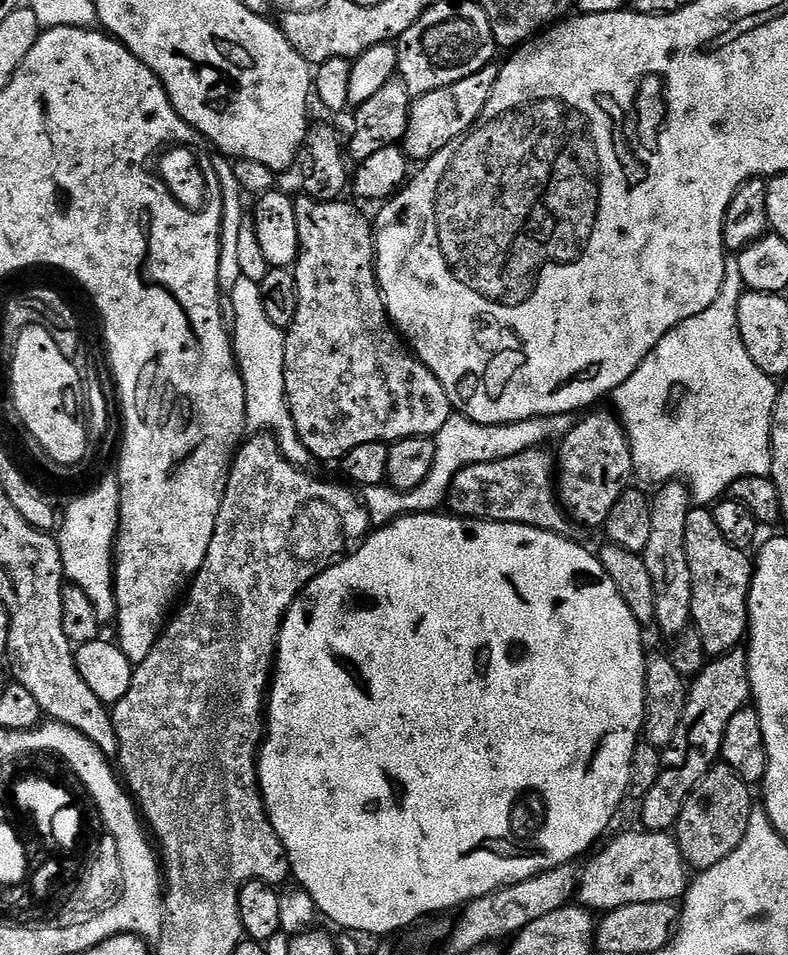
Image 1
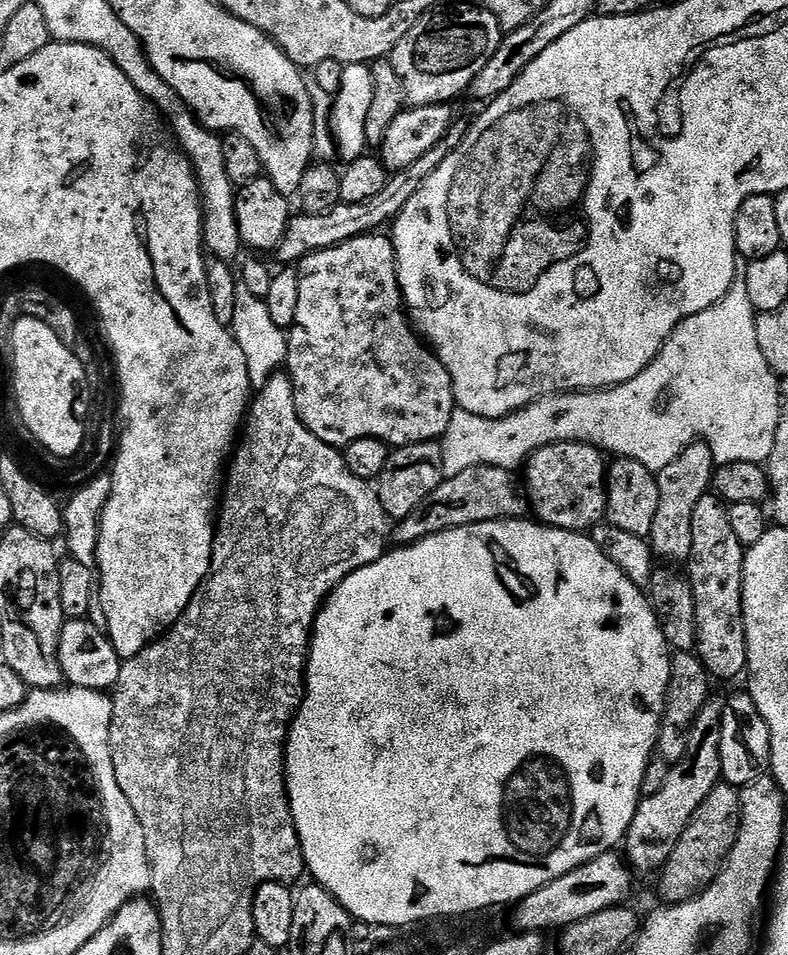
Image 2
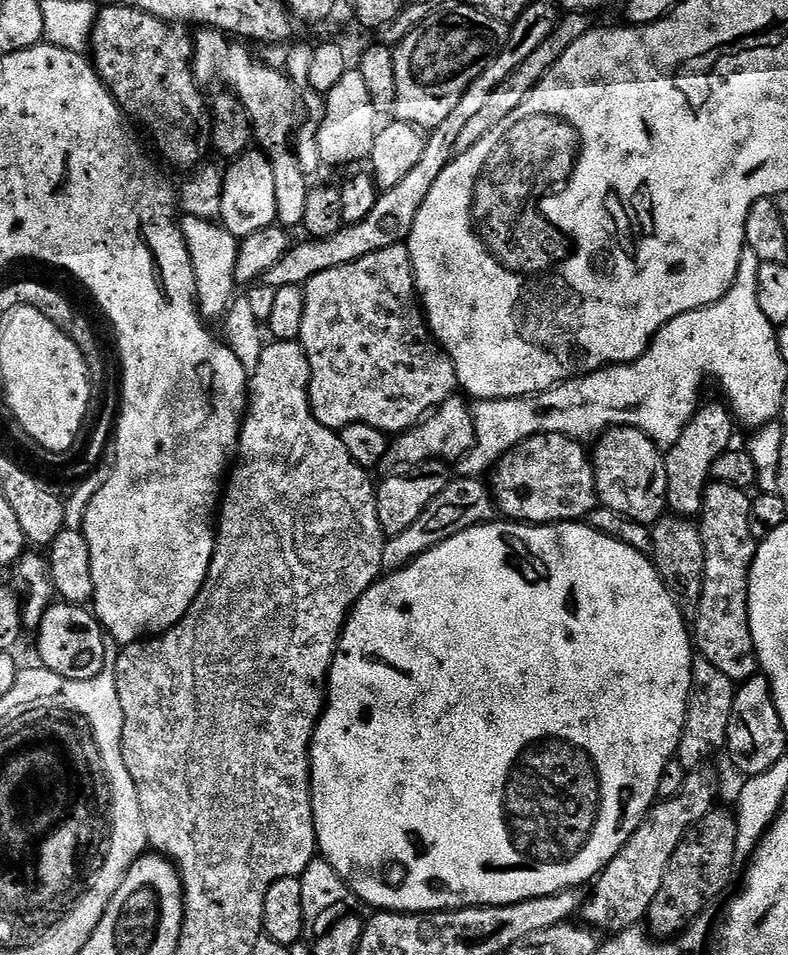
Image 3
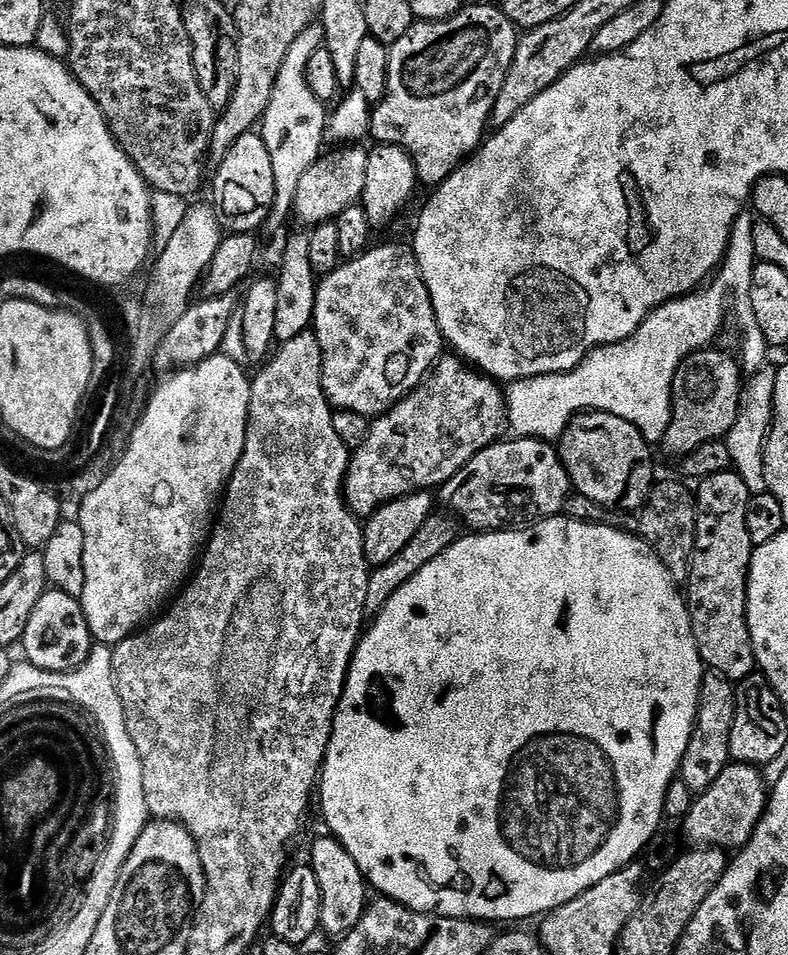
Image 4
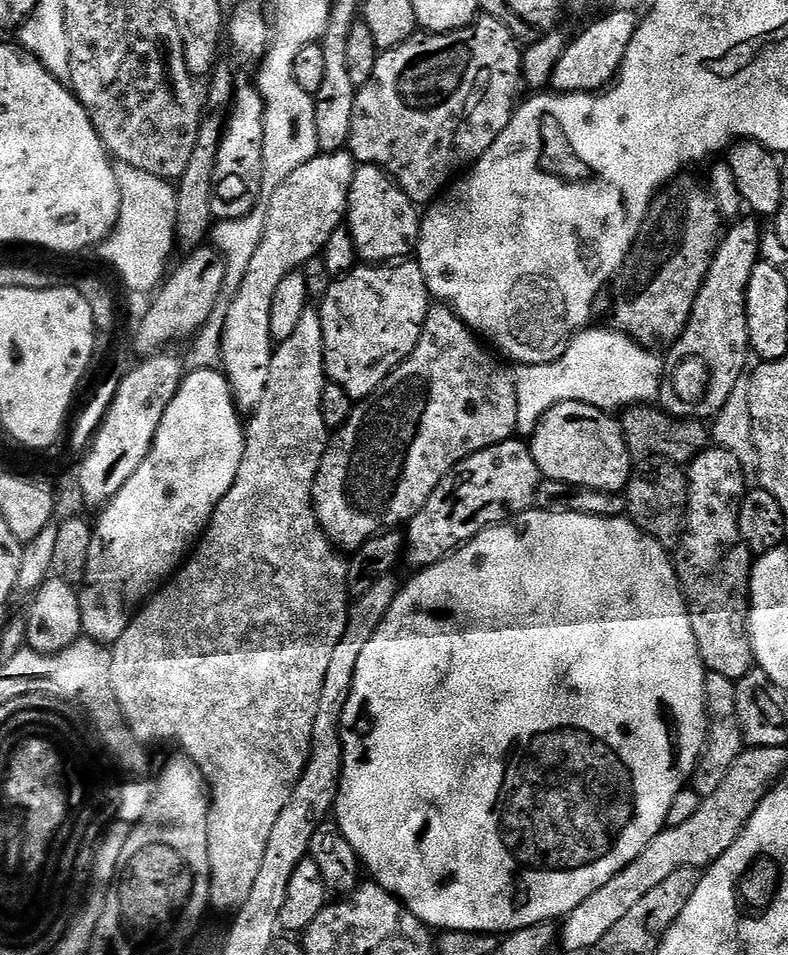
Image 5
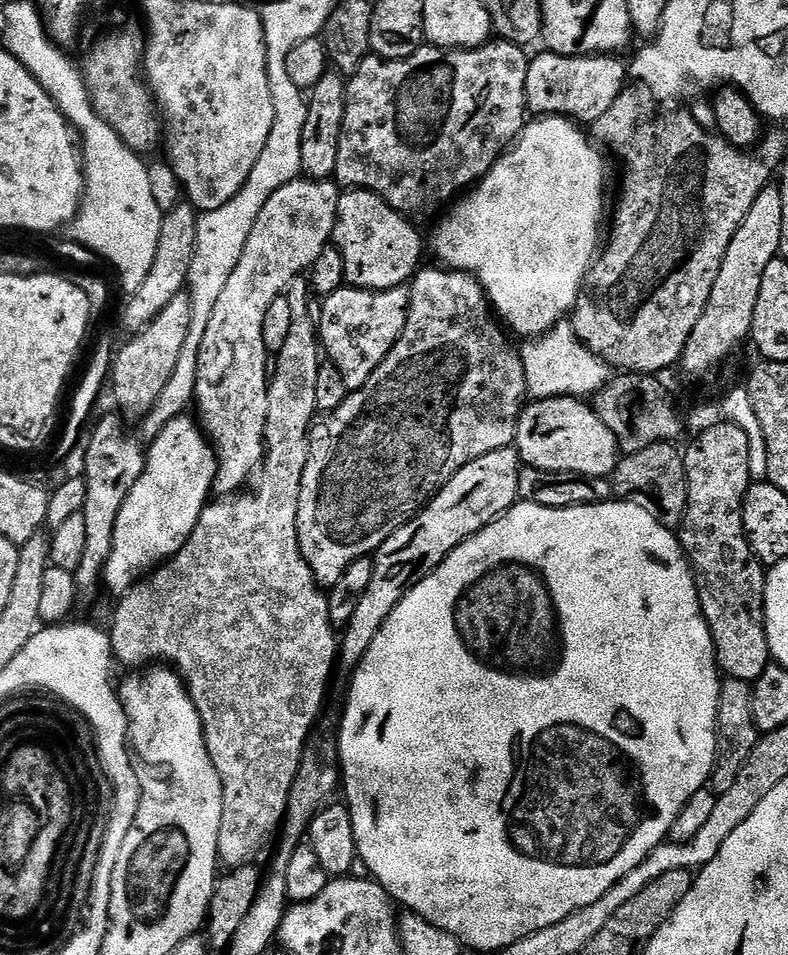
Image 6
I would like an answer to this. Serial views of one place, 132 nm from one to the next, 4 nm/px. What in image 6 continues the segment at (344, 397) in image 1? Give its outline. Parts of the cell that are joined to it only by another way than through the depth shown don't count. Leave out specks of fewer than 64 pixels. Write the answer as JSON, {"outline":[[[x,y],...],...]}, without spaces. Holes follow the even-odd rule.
{"outline":[[[345,286],[334,294],[323,297],[318,308],[318,335],[325,357],[342,374],[342,382],[350,390],[360,388],[378,370],[378,366],[390,354],[398,342],[408,317],[407,287],[371,292],[369,288]]]}

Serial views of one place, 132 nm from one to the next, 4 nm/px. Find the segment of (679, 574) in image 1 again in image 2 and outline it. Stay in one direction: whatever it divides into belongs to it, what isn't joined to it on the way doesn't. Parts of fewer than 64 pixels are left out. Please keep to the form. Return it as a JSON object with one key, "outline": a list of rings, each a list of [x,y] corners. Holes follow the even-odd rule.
{"outline":[[[697,442],[686,446],[670,466],[666,466],[658,473],[658,511],[654,514],[654,526],[650,543],[653,553],[660,556],[661,561],[680,560],[687,562],[690,558],[690,546],[694,546],[694,534],[692,533],[692,519],[694,518],[694,506],[706,495],[709,495],[712,488],[712,477],[718,465],[710,446],[703,442]]]}

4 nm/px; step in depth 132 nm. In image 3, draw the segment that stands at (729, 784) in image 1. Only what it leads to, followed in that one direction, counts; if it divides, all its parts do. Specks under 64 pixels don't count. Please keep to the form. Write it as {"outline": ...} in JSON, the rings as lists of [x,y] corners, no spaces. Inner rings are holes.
{"outline":[[[720,806],[713,807],[712,811],[689,828],[682,842],[678,842],[664,870],[661,885],[654,894],[654,900],[650,902],[646,917],[647,931],[656,938],[679,936],[715,896],[720,896],[727,890],[736,860],[738,861],[735,815],[731,811],[723,812]]]}

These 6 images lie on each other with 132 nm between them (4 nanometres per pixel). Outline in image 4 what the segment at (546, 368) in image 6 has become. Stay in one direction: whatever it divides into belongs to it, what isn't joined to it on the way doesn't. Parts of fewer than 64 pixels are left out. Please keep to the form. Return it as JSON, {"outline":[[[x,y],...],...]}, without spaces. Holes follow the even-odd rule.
{"outline":[[[748,214],[737,216],[732,223],[732,232],[728,235],[728,248],[718,271],[710,282],[681,296],[668,300],[660,308],[655,308],[638,326],[630,338],[617,344],[605,344],[603,348],[593,348],[584,361],[574,370],[559,372],[549,376],[531,376],[525,380],[513,380],[506,388],[506,424],[513,428],[520,438],[533,440],[559,441],[568,423],[581,412],[609,412],[618,418],[626,418],[643,434],[649,445],[656,446],[663,441],[668,423],[672,421],[672,383],[681,362],[692,352],[709,347],[708,344],[720,332],[724,324],[724,311],[728,308],[728,295],[731,292],[747,289],[752,282],[754,267],[754,234],[752,233],[753,217]]]}

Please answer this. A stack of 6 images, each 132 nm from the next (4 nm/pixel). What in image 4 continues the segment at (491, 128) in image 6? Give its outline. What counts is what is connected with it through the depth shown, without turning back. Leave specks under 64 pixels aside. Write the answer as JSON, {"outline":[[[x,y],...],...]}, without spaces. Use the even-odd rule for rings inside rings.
{"outline":[[[469,3],[467,6],[461,8],[453,16],[447,16],[445,20],[416,20],[410,26],[410,30],[406,30],[406,34],[402,34],[402,38],[398,38],[398,42],[391,45],[388,53],[390,66],[388,67],[386,94],[380,100],[379,104],[371,109],[371,139],[376,139],[376,142],[380,144],[397,144],[416,164],[416,179],[421,185],[429,184],[429,186],[435,186],[442,183],[461,162],[467,160],[480,147],[486,136],[484,127],[486,129],[489,127],[492,118],[492,107],[496,101],[496,95],[498,95],[500,88],[504,85],[506,74],[514,62],[514,54],[516,53],[518,43],[517,25],[513,24],[511,18],[505,12],[501,12],[495,3],[471,4]]]}

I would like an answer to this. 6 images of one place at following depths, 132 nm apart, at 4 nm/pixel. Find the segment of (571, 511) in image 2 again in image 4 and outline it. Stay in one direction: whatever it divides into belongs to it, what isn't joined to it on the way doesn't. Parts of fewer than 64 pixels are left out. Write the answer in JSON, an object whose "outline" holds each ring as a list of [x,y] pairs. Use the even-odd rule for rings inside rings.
{"outline":[[[531,438],[501,439],[499,442],[484,448],[454,478],[450,478],[439,489],[438,500],[445,504],[447,511],[455,516],[461,525],[469,524],[469,529],[477,533],[512,530],[517,526],[528,526],[550,516],[563,513],[564,504],[573,491],[566,466],[559,451],[549,441]]]}

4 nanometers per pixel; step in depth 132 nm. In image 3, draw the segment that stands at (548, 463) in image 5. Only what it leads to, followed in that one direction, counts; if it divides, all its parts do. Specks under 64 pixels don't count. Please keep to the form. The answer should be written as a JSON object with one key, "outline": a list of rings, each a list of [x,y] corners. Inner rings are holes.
{"outline":[[[610,428],[595,444],[590,459],[596,473],[599,503],[639,524],[655,524],[668,508],[668,483],[661,449],[637,428]]]}

